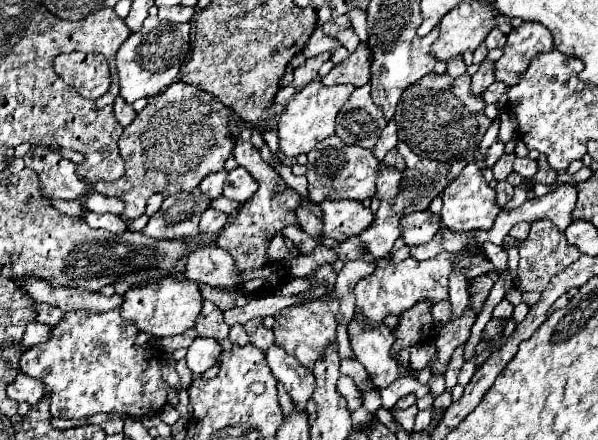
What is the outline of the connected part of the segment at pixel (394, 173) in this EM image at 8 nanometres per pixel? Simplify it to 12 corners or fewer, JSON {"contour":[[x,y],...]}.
{"contour":[[379,164],[375,198],[391,202],[399,192],[401,172]]}

